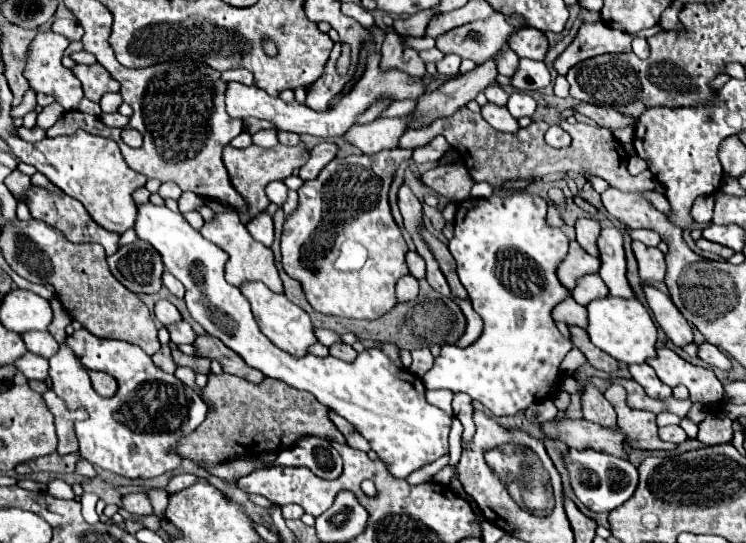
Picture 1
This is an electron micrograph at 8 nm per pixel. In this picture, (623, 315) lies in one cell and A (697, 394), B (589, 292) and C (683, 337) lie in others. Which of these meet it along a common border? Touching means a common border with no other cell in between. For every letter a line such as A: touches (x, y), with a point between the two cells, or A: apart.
A: touches (651, 357)
B: touches (596, 298)
C: touches (652, 318)

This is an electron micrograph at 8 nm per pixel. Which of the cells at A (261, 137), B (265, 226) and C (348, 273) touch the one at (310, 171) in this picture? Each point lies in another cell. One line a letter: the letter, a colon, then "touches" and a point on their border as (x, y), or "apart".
A: apart
B: apart
C: touches (322, 169)

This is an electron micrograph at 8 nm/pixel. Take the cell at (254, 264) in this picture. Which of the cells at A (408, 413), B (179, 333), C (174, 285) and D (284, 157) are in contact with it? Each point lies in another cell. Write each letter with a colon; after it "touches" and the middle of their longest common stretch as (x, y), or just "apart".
A: touches (225, 261)
B: apart
C: apart
D: touches (240, 218)

